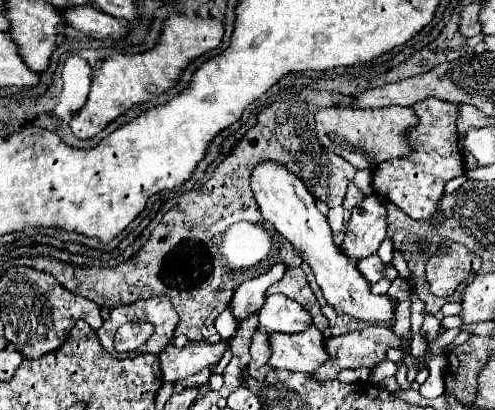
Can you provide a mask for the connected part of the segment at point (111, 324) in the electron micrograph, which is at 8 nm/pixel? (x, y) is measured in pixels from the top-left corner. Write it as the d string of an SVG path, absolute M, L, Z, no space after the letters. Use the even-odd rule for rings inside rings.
M167 296L137 300L137 302L131 302L131 304L119 304L119 306L111 308L111 310L109 310L109 316L105 318L105 322L103 322L103 326L97 330L97 334L99 334L99 340L103 342L103 348L105 348L111 356L115 356L115 358L127 358L127 356L133 358L133 356L137 356L139 352L143 352L143 348L133 350L133 352L117 352L117 350L115 350L115 346L113 346L115 332L117 332L117 328L119 328L121 324L125 324L125 322L153 322L153 324L155 324L155 332L153 332L153 336L145 342L143 348L145 348L145 352L159 354L159 352L163 350L163 346L169 344L171 338L173 338L173 330L175 330L175 326L177 326L177 312L175 312L175 308L173 308L173 304L171 304L171 298L167 298Z

